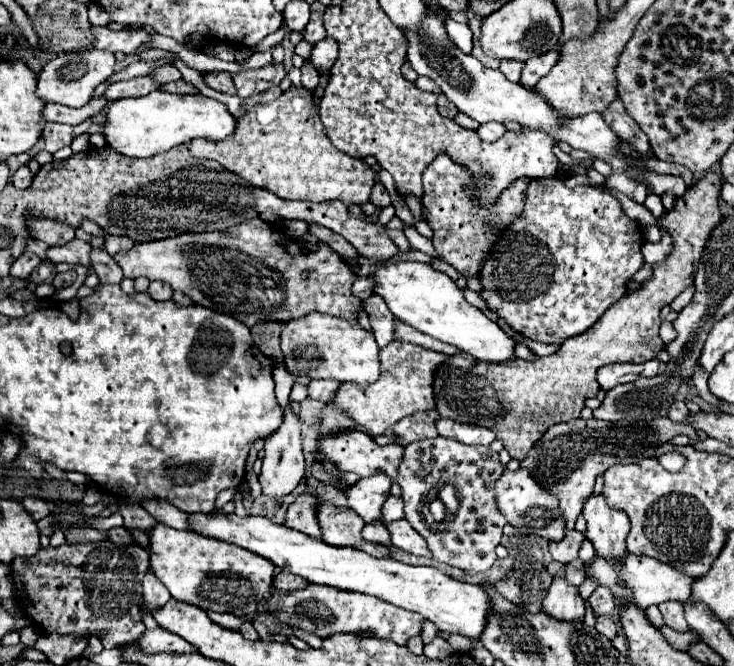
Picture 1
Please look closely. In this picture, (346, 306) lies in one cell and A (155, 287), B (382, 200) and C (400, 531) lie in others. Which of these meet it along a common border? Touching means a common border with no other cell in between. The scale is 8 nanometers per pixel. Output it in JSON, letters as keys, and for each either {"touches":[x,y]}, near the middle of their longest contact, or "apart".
{"A":{"touches":[163,282]},"B":"apart","C":"apart"}

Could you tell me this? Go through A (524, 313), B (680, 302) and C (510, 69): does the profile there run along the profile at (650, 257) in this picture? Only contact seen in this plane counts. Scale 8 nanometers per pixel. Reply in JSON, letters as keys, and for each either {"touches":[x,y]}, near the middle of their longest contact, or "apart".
{"A":{"touches":[641,252]},"B":"apart","C":"apart"}

